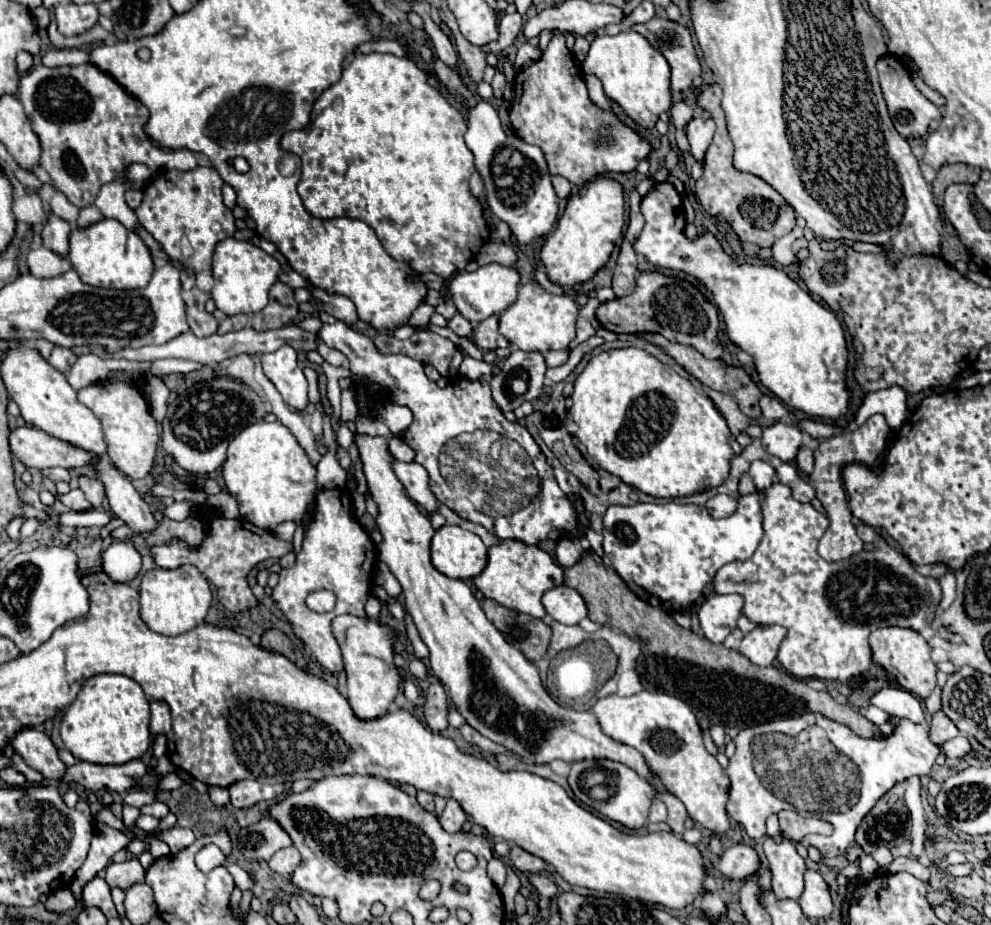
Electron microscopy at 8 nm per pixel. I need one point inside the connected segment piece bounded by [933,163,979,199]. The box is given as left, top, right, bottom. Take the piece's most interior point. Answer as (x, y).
(959, 173)

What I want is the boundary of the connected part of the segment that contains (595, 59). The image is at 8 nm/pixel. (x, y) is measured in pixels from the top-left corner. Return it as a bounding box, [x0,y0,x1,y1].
[583,31,671,129]

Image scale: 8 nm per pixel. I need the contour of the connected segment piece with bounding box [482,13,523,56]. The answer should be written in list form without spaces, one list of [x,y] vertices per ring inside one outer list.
[[[519,13],[505,14],[498,25],[498,40],[484,45],[483,51],[487,55],[493,53],[498,56],[506,48],[515,45],[521,29],[523,29],[523,17]]]

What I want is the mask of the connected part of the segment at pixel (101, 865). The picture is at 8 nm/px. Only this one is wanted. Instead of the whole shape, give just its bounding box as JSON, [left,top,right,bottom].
[71,821,129,899]

